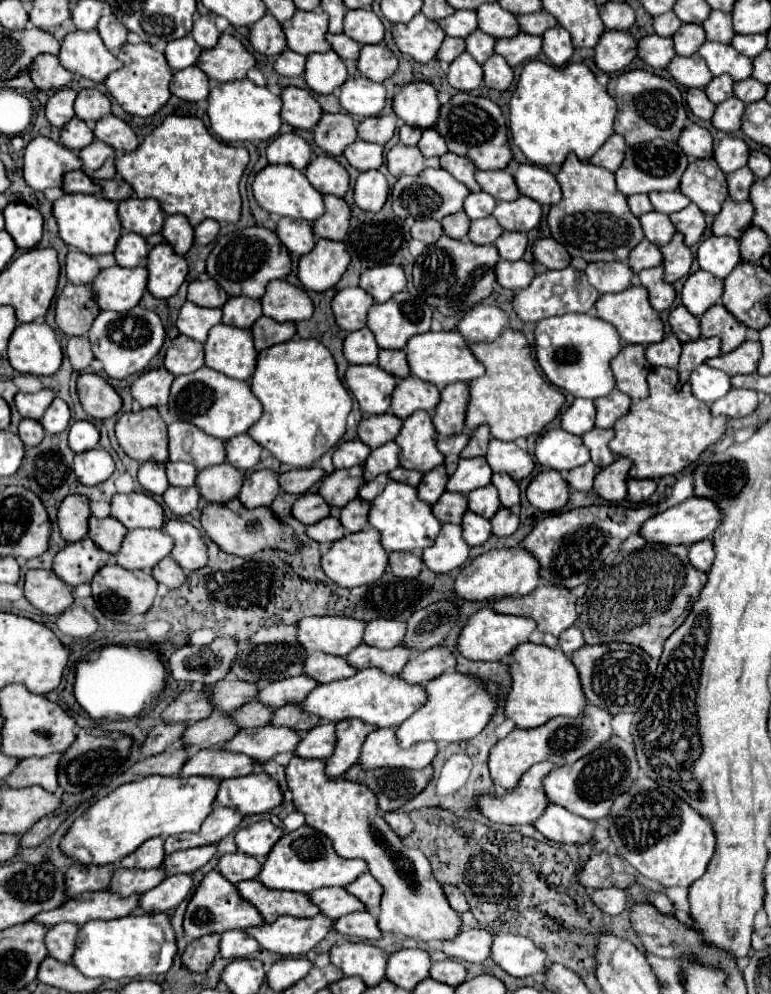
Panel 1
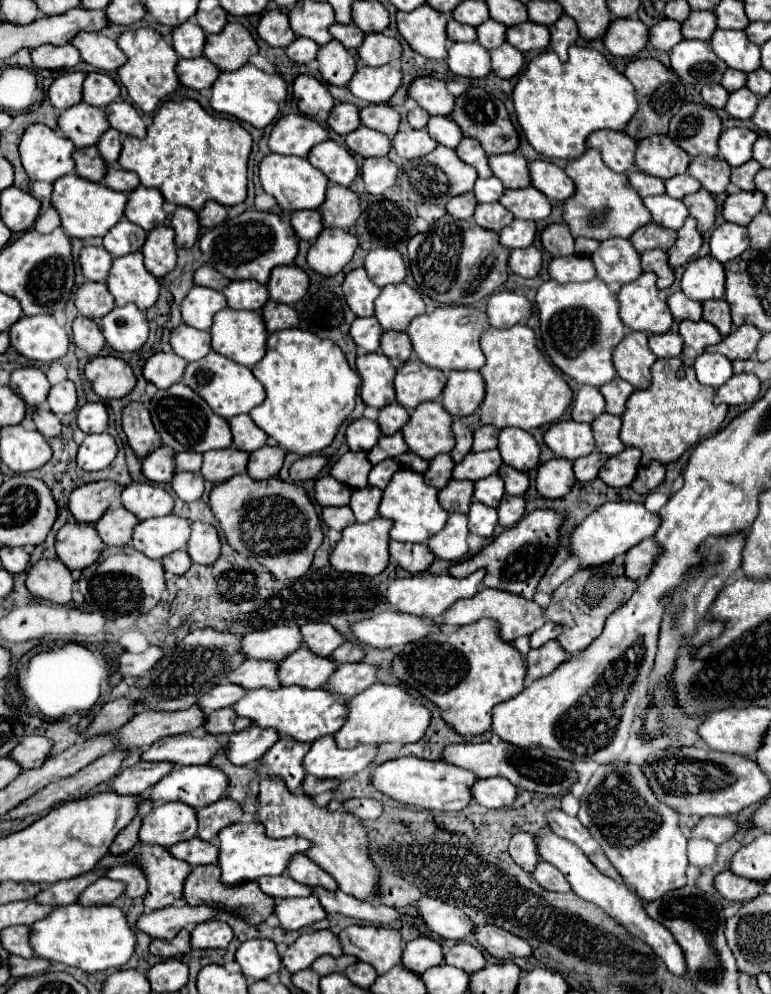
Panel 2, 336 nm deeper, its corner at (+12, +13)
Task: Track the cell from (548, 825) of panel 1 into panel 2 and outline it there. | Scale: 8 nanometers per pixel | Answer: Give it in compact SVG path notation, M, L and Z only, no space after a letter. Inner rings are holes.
M504 777L478 779L472 787L472 797L476 803L488 809L504 809L512 807L514 799L518 797L518 789Z

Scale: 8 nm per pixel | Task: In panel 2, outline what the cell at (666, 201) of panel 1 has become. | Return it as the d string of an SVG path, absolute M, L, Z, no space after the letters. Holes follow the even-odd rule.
M688 173L670 177L670 179L664 181L664 185L666 185L666 195L670 195L670 197L674 197L674 199L682 199L684 195L694 193L694 191L698 191L698 189L702 187L702 185L700 185L692 175L688 175Z

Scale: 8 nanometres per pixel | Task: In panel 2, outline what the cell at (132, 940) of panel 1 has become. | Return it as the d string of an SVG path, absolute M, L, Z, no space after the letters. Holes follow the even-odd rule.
M80 903L56 907L52 915L30 927L30 945L38 957L78 967L86 973L96 973L112 967L122 967L136 949L136 935L126 921L126 915L116 905L84 907Z

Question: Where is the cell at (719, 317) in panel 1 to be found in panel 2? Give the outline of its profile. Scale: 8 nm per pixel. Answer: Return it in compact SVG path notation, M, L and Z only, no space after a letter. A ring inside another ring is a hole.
M714 299L714 301L704 301L702 303L702 319L716 325L720 335L726 337L732 331L732 319L730 319L730 307L724 299Z

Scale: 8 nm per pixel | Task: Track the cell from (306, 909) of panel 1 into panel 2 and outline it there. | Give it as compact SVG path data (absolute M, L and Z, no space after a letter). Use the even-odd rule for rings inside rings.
M202 865L202 867L194 867L192 873L188 875L186 883L184 883L184 899L188 905L216 905L222 907L230 913L236 913L238 917L242 917L246 923L258 925L264 923L268 915L272 915L272 907L276 907L276 899L270 895L264 895L264 891L260 891L258 883L240 883L236 887L228 887L224 883L220 883L220 867L218 865Z

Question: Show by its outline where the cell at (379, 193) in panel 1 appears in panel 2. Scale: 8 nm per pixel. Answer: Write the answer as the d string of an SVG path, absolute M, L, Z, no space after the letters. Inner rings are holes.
M368 157L362 165L362 181L368 193L380 195L396 183L398 167L388 157Z

